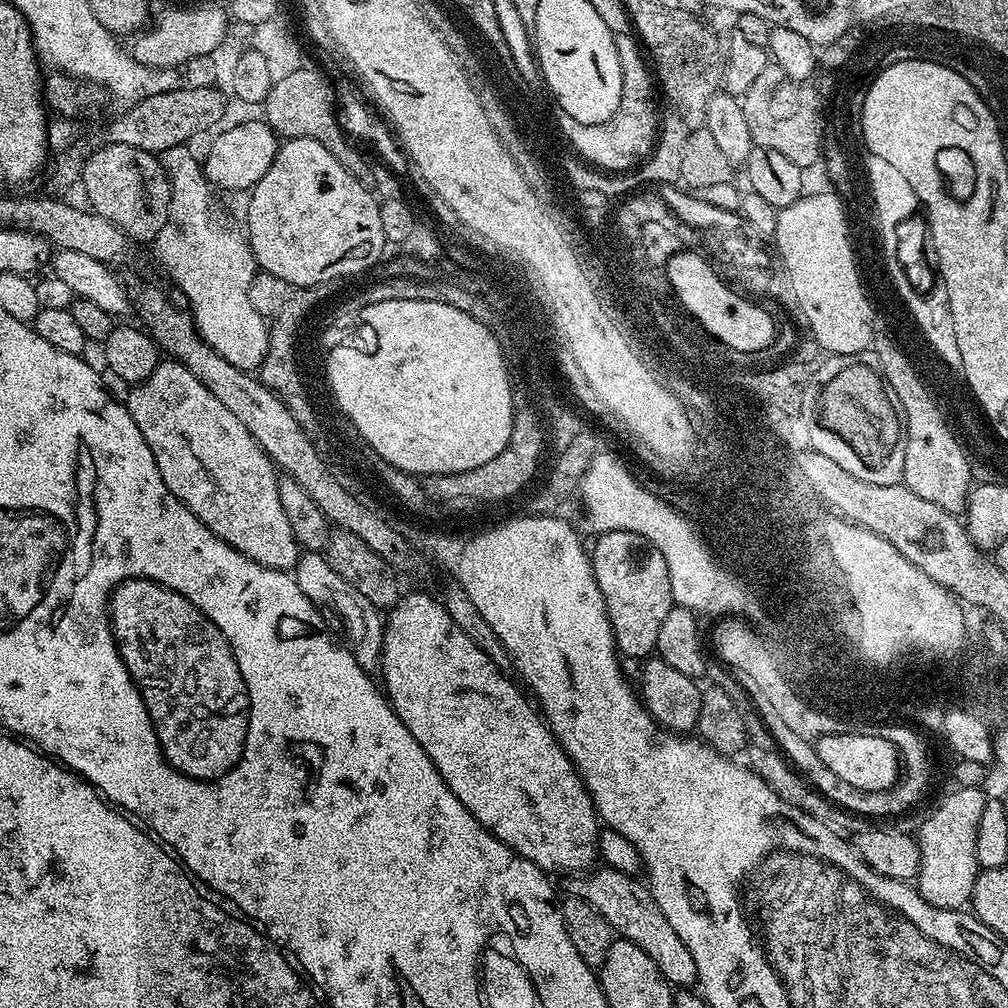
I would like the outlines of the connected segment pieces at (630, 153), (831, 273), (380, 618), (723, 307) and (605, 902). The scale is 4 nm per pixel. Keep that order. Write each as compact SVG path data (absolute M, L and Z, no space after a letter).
M618 32L615 33L615 38L618 62L622 66L622 98L618 110L606 122L583 124L565 116L563 123L569 136L572 136L585 156L591 156L592 160L609 167L622 168L624 164L633 161L640 164L649 158L658 139L658 116L656 120L656 100L652 97L654 72L637 37L632 32Z
M827 190L828 192L816 192L811 194L805 194L796 200L790 206L779 209L776 213L776 235L774 237L774 243L776 248L780 251L780 260L784 263L784 268L788 271L788 280L792 283L792 292L796 295L796 300L800 303L800 308L804 311L804 316L808 319L808 328L812 331L812 336L825 348L825 353L833 356L845 356L846 354L854 354L855 352L865 351L873 343L873 319L874 311L872 312L872 304L868 301L869 293L862 289L859 282L859 270L857 268L857 253L854 251L853 237L848 237L848 216L846 211L846 205L835 191Z
M305 551L296 561L294 575L302 594L306 594L306 598L310 598L312 604L321 610L329 608L330 611L336 612L337 618L344 623L344 632L348 635L349 640L347 643L356 660L364 667L365 672L375 673L380 668L380 651L384 649L386 620L381 609L377 608L374 602L370 602L366 594L354 590L354 586L350 586L350 582L346 582L342 574L335 572L329 566L327 555L323 551Z
M699 253L673 255L668 262L668 276L672 290L680 288L684 304L704 320L704 325L712 328L715 336L724 336L724 340L728 340L728 344L736 344L736 348L760 348L760 344L768 344L768 336L772 336L772 324L768 324L769 309L763 307L761 312L756 312L760 304L725 283Z
M619 867L600 868L585 871L577 875L576 880L570 888L571 895L581 896L583 900L589 902L599 910L602 918L610 922L613 933L617 937L634 942L662 970L662 974L668 979L668 983L673 986L692 986L697 983L696 967L694 958L690 950L686 950L686 942L674 934L674 926L666 922L666 914L658 910L658 902L654 902L652 890L647 883L636 881L635 875L629 874Z

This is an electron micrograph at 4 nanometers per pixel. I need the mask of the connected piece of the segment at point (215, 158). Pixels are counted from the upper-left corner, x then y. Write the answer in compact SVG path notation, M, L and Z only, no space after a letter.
M263 118L244 120L233 128L228 128L208 148L208 157L203 157L203 170L208 182L217 189L225 188L228 192L240 192L255 188L256 184L270 170L281 141L276 131Z

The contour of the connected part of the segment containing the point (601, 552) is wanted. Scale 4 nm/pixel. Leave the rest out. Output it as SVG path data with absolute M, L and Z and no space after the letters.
M614 530L595 537L596 545L591 545L590 559L592 573L598 582L598 590L604 599L604 605L610 618L612 636L616 639L616 646L621 657L648 658L656 652L658 630L662 630L662 622L666 614L673 608L672 587L670 574L666 566L666 558L658 554L658 550L642 534L634 534L626 530Z

